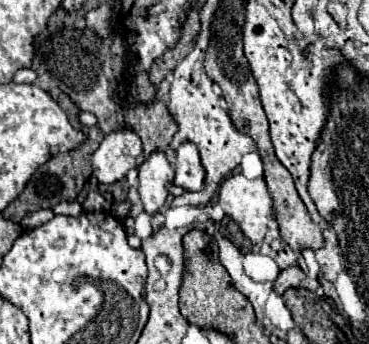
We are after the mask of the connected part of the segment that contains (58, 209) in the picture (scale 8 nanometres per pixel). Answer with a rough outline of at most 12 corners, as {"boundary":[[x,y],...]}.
{"boundary":[[61,202],[53,208],[55,214],[79,216],[79,202]]}

